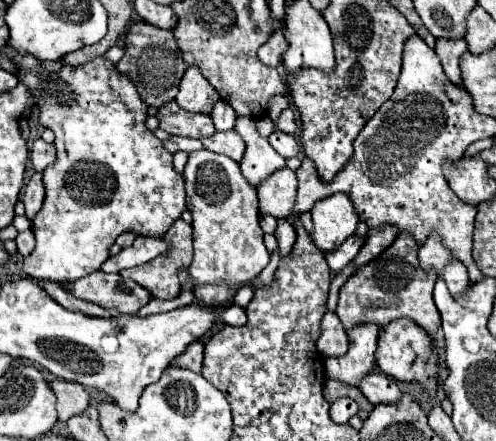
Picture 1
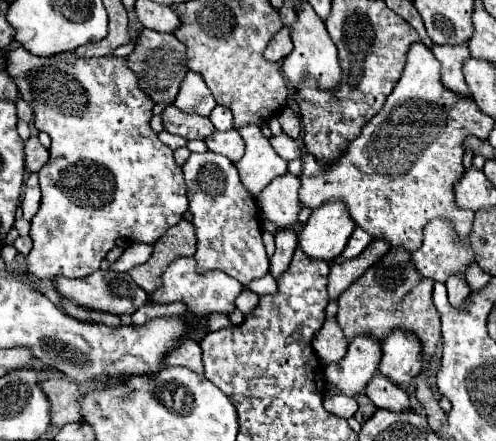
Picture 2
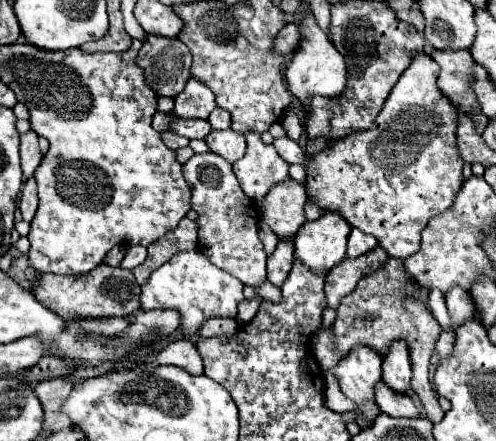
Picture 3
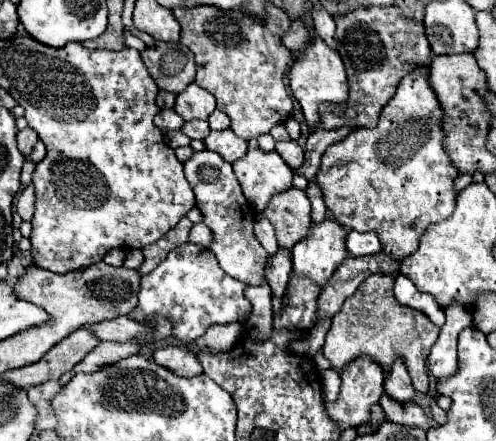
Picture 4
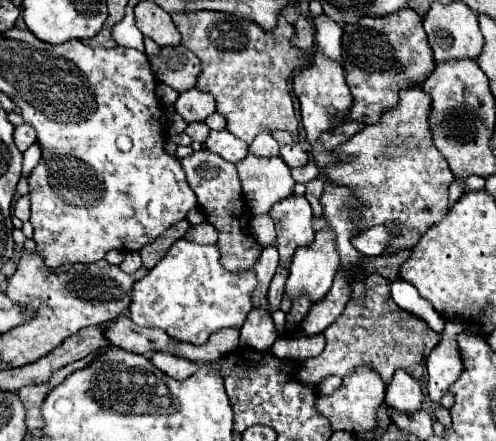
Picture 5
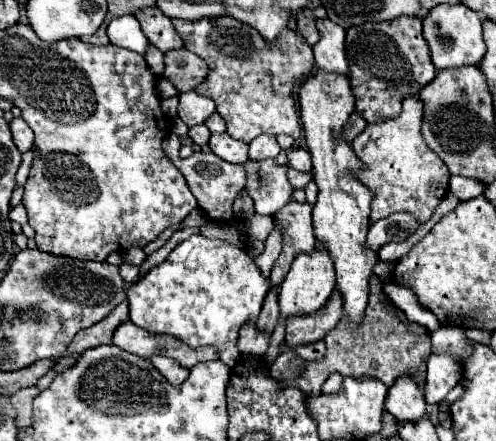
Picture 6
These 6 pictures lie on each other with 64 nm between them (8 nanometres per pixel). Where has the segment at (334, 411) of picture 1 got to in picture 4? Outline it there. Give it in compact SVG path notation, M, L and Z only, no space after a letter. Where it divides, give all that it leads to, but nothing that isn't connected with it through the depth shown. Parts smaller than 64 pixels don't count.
M322 372L322 394L324 400L336 400L340 390L340 376L334 372Z

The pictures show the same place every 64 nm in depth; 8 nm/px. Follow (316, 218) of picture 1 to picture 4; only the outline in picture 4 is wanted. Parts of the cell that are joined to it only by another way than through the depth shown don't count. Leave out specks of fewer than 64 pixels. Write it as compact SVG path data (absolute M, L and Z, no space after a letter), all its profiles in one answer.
M324 220L316 226L312 226L312 236L308 240L302 240L300 244L296 244L296 248L292 248L292 274L294 276L304 276L314 280L320 288L326 286L326 282L332 278L334 270L342 264L342 260L346 258L346 230L344 226L340 226L336 220Z

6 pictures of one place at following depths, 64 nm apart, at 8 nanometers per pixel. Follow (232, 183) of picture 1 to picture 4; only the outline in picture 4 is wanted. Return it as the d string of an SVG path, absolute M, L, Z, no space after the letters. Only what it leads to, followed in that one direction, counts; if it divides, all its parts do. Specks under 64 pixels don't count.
M202 150L202 152L194 152L192 158L184 162L184 174L196 194L196 206L200 208L204 216L204 224L212 228L214 242L210 250L214 250L220 266L230 276L250 286L258 286L260 272L264 272L264 256L268 256L268 252L262 248L262 244L254 236L253 223L256 213L242 194L242 188L234 176L232 164L226 162L216 152Z

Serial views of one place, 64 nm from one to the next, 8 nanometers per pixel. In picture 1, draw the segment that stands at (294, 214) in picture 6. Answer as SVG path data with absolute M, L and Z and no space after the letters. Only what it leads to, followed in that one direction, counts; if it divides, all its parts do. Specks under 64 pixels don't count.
M282 168L276 176L264 180L258 188L260 212L270 214L276 220L292 220L294 218L294 202L296 202L296 174L290 168Z

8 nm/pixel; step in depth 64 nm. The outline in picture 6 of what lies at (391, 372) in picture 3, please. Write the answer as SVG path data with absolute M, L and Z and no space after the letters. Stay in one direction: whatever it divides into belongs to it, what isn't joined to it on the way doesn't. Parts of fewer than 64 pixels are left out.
M402 376L396 380L396 384L388 390L388 400L386 400L386 410L400 422L412 422L416 424L426 416L426 402L424 394L418 390L412 378Z

